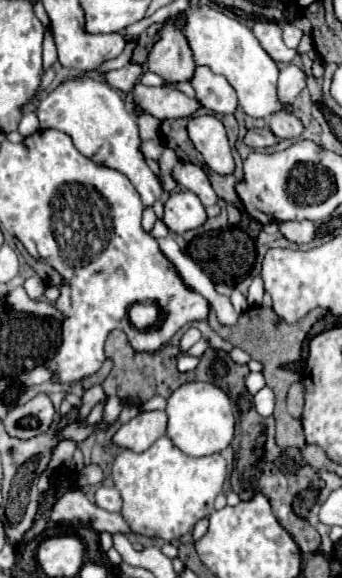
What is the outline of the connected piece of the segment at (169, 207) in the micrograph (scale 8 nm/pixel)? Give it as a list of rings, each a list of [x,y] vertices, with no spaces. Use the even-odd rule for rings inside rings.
[[[180,191],[180,193],[172,193],[170,199],[164,203],[162,221],[172,233],[182,235],[188,229],[196,229],[204,225],[206,211],[194,193]]]

